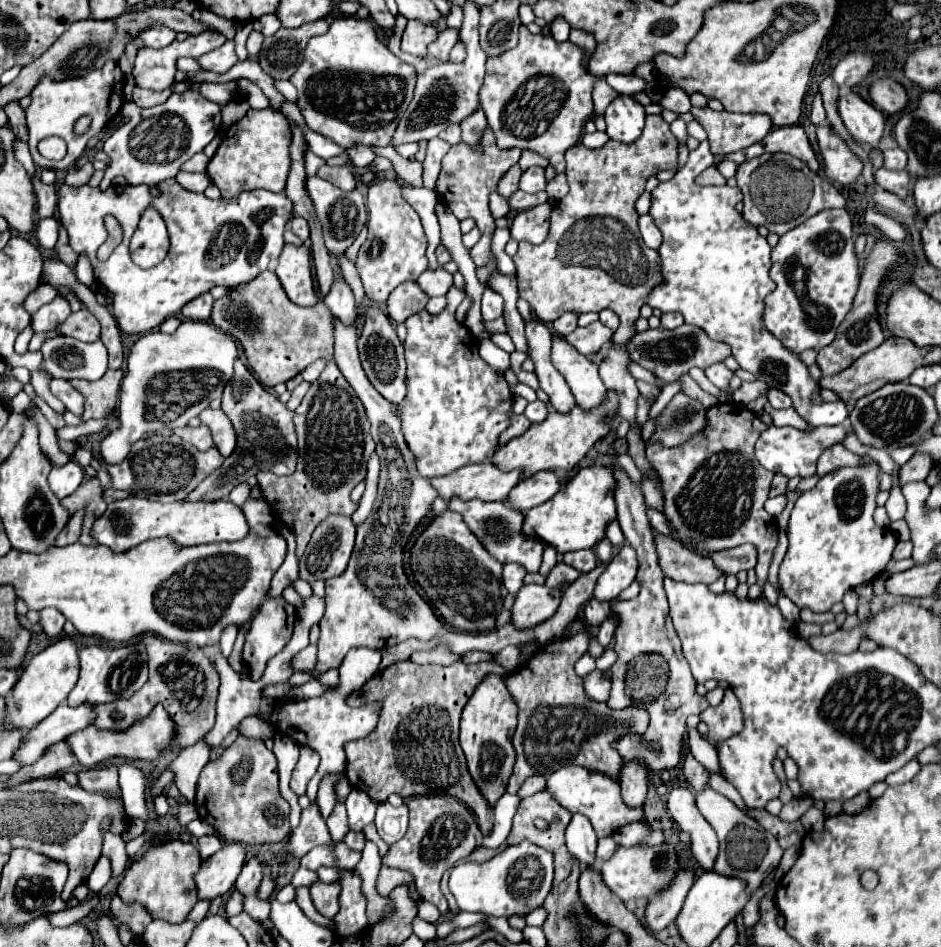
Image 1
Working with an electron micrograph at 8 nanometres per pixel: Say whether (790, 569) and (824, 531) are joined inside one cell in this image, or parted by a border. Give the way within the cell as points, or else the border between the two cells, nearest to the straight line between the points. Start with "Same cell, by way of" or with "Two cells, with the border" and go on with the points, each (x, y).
Same cell, by way of (808, 552)

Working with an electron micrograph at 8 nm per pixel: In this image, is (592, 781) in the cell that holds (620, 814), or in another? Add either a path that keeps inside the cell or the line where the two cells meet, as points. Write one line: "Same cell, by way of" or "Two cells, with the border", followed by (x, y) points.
Same cell, by way of (598, 782)

